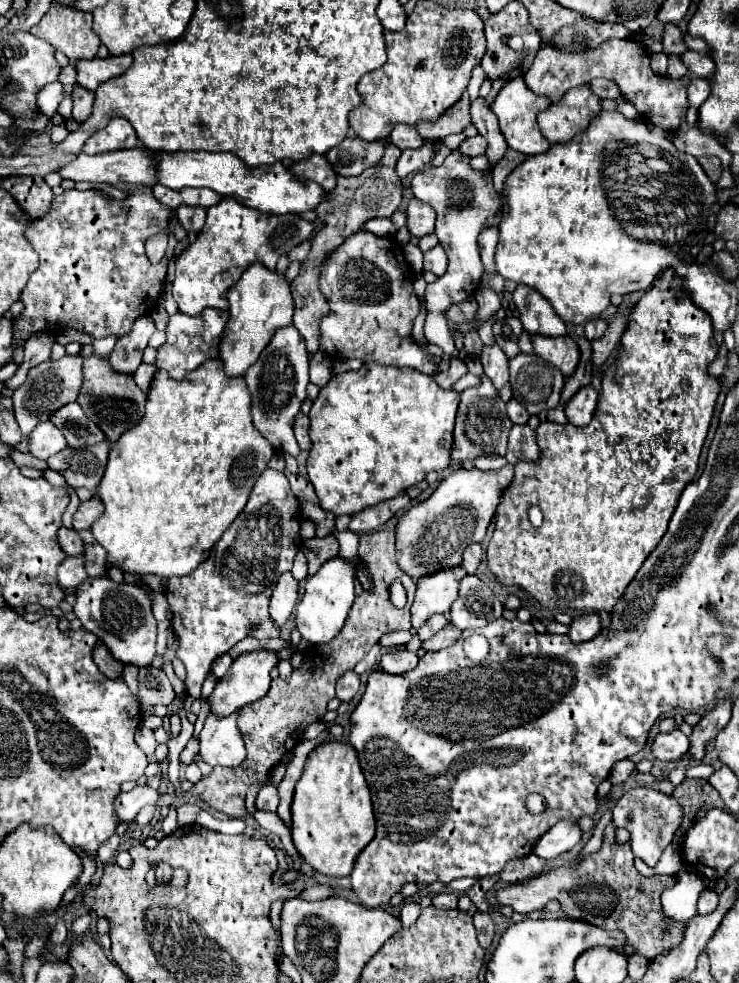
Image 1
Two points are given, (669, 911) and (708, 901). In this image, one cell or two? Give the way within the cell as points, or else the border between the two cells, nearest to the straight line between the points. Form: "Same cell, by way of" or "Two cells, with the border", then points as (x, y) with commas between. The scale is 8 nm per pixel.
Two cells, with the border (697, 913), (697, 903), (700, 894), (705, 889), (712, 887)

